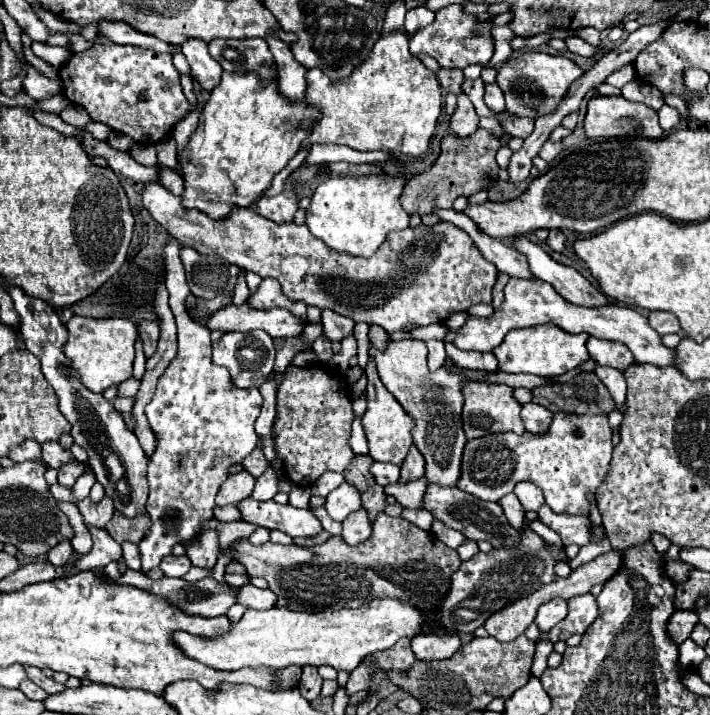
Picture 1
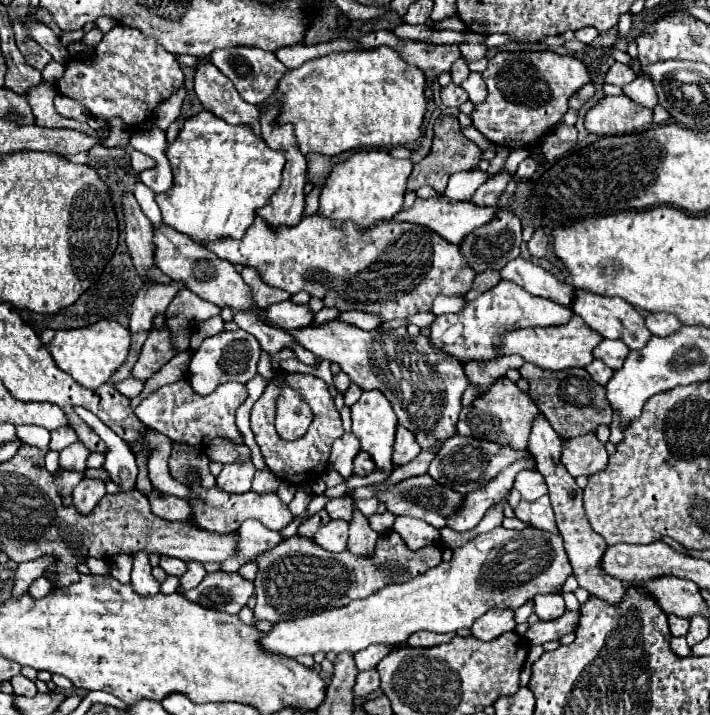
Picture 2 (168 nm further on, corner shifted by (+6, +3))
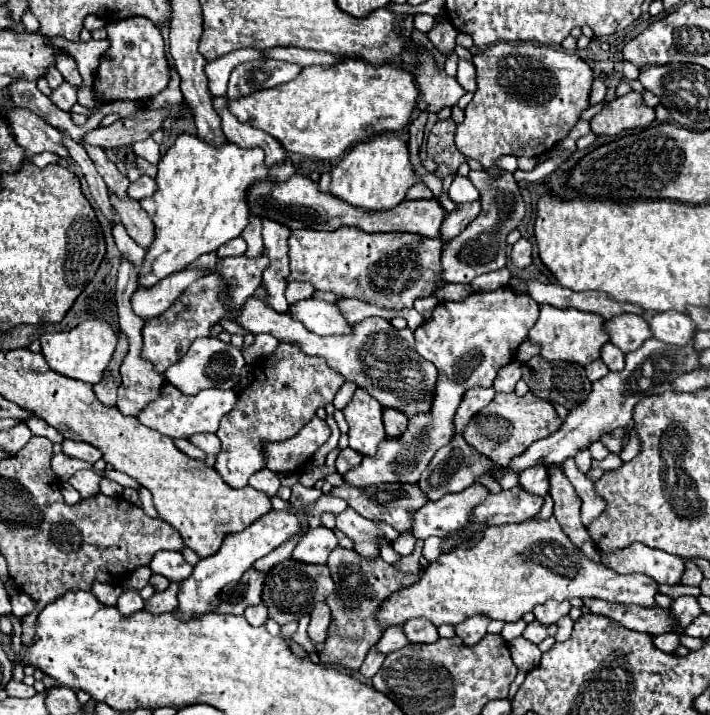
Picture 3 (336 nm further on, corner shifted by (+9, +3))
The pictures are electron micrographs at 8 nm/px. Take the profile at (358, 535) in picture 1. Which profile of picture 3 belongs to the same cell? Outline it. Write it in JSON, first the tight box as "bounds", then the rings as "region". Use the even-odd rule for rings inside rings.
{"bounds":[293,527,339,563],"region":[[[311,527],[301,537],[293,551],[293,559],[307,561],[307,563],[327,563],[329,553],[339,545],[333,529],[327,527]]]}

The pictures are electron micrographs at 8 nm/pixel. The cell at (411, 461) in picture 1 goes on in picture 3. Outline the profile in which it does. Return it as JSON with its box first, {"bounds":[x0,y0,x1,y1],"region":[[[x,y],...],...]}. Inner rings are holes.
{"bounds":[383,409,407,439],"region":[[[383,409],[383,423],[385,423],[387,439],[399,439],[407,429],[407,417],[397,413],[395,409]]]}

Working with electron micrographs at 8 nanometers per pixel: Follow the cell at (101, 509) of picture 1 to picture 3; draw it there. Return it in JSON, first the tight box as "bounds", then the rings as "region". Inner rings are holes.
{"bounds":[69,471,101,499],"region":[[[77,471],[69,483],[79,491],[81,499],[87,499],[87,497],[93,497],[99,493],[99,485],[101,485],[101,475],[97,475],[95,471]]]}

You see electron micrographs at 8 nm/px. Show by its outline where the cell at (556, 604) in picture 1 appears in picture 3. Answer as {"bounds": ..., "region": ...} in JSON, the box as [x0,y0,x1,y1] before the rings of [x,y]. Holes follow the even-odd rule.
{"bounds":[533,601,571,625],"region":[[[547,601],[547,603],[541,603],[533,609],[535,613],[535,619],[543,625],[551,625],[551,623],[557,623],[561,617],[565,617],[569,613],[571,605],[569,601]]]}

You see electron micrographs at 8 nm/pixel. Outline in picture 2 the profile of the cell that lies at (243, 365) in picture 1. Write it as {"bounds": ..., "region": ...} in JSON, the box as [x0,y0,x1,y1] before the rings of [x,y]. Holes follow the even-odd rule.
{"bounds":[186,331,260,395],"region":[[[220,331],[214,337],[208,337],[202,341],[202,345],[192,353],[186,381],[192,385],[194,393],[208,395],[218,385],[228,381],[246,383],[256,375],[256,363],[260,359],[260,343],[246,331]]]}

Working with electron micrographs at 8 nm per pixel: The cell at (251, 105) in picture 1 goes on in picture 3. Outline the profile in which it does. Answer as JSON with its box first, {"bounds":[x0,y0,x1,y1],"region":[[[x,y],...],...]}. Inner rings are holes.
{"bounds":[139,133,269,287],"region":[[[181,133],[157,167],[159,189],[139,201],[155,225],[155,241],[145,255],[139,277],[145,287],[183,271],[199,255],[217,251],[223,243],[239,237],[249,223],[247,193],[255,183],[267,181],[269,175],[263,149],[243,149],[229,141],[213,145],[191,133]]]}

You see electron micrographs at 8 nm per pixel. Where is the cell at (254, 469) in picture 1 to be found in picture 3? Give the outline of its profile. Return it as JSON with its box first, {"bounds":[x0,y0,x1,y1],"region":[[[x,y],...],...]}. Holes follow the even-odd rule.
{"bounds":[191,433,221,457],"region":[[[205,433],[205,435],[197,435],[191,439],[193,445],[197,445],[201,451],[205,451],[207,455],[213,455],[217,457],[219,451],[221,451],[221,443],[219,443],[219,437],[215,433]]]}

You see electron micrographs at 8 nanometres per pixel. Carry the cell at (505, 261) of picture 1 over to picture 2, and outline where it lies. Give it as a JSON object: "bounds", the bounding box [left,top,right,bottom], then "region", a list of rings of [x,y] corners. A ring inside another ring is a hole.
{"bounds":[500,257,574,307],"region":[[[516,257],[516,259],[508,261],[508,265],[500,271],[500,277],[514,281],[516,285],[520,285],[522,289],[526,289],[528,293],[532,293],[536,297],[556,301],[564,307],[572,307],[574,287],[558,281],[548,271],[544,271],[542,267],[526,261],[526,259]]]}

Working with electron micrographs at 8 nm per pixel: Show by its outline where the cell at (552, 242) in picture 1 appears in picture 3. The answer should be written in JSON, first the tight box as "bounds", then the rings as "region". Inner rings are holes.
{"bounds":[511,239,533,267],"region":[[[519,239],[519,241],[513,245],[511,261],[513,261],[517,267],[527,267],[527,265],[531,265],[531,251],[533,251],[531,241]]]}

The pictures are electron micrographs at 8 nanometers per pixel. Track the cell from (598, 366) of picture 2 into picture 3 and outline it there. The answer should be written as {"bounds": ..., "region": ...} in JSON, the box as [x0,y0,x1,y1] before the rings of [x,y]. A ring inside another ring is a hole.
{"bounds":[585,359,609,381],"region":[[[597,359],[597,361],[589,363],[589,365],[585,367],[585,371],[587,371],[587,377],[589,377],[591,381],[597,381],[597,379],[601,379],[601,377],[605,377],[605,375],[609,373],[607,365],[605,365],[601,359]]]}

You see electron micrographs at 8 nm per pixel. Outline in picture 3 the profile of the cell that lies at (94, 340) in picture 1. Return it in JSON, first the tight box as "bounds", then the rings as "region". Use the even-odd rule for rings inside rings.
{"bounds":[41,319,117,385],"region":[[[89,319],[83,321],[81,325],[77,325],[71,331],[63,331],[63,333],[45,333],[41,335],[41,353],[45,355],[49,367],[65,377],[71,379],[79,379],[85,381],[89,385],[95,385],[101,381],[105,367],[109,365],[113,353],[115,353],[115,345],[117,345],[117,335],[111,329],[111,325],[107,321],[99,321],[99,319]]]}

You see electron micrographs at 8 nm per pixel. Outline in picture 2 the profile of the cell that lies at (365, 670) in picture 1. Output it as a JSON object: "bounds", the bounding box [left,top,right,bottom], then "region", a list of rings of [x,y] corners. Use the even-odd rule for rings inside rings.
{"bounds":[354,645,394,671],"region":[[[370,645],[370,647],[362,649],[362,651],[358,651],[354,655],[358,671],[374,669],[380,663],[380,659],[384,659],[392,649],[394,649],[394,645]]]}

